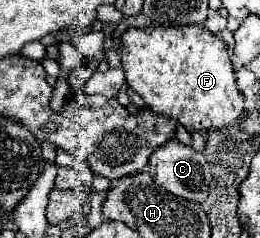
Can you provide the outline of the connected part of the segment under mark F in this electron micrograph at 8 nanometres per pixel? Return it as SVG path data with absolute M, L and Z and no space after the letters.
M153 24L147 28L127 28L117 52L127 86L137 92L153 112L177 120L189 132L233 124L243 112L243 96L235 84L227 46L203 26Z

